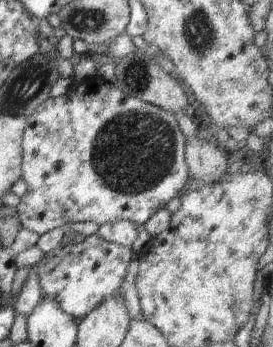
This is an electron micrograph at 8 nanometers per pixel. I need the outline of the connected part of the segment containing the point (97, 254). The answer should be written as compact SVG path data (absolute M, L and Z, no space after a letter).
M97 234L87 236L79 243L56 247L36 265L42 294L74 319L83 319L105 299L123 296L123 281L133 254L130 247L107 243Z

